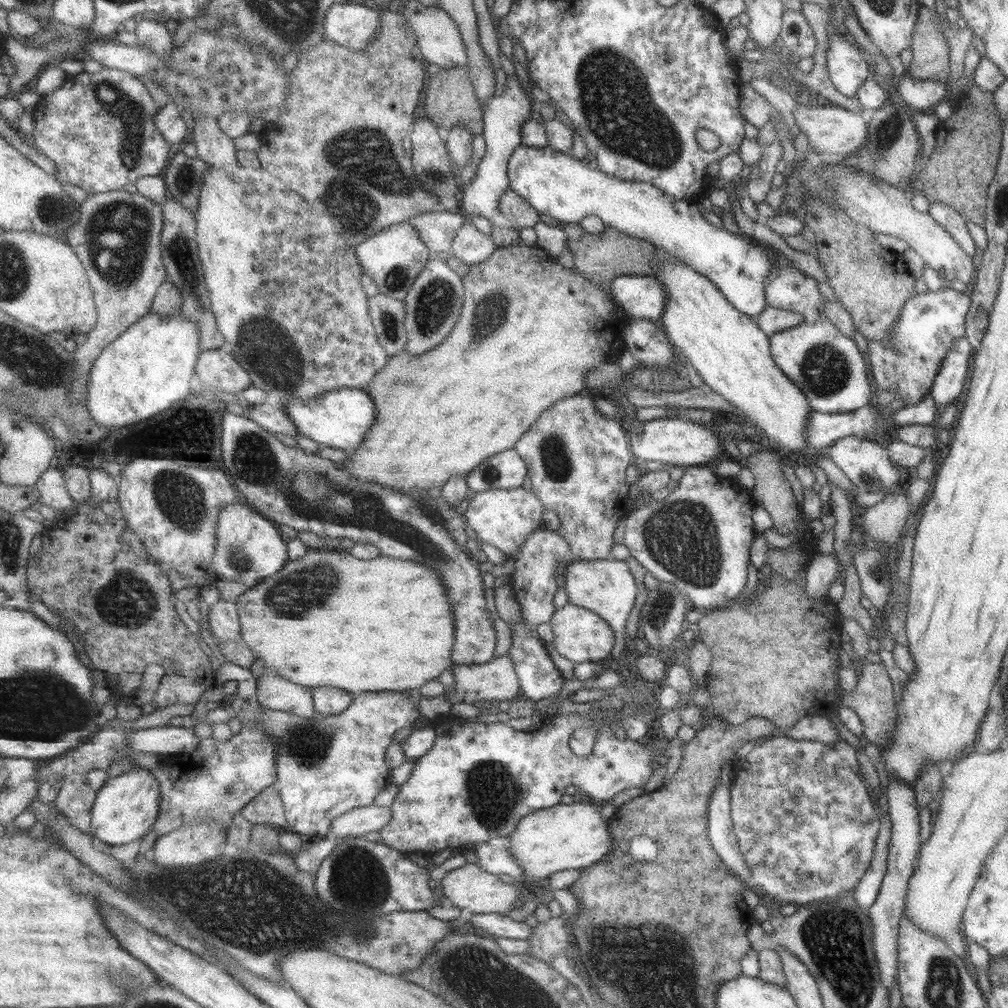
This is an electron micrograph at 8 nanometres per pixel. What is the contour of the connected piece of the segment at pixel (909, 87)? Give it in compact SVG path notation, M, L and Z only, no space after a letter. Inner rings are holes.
M906 75L901 76L895 83L902 102L909 111L921 112L943 98L945 82L938 80L913 79Z

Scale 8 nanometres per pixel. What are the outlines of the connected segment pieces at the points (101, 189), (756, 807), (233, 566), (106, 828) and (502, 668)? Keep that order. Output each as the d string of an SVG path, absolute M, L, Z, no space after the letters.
M103 67L103 69L97 73L85 73L84 71L75 75L73 82L71 78L65 82L65 85L59 90L47 95L41 96L37 106L33 109L36 118L36 129L33 134L33 141L37 145L37 148L51 158L58 168L56 177L60 182L64 184L75 184L84 188L91 195L95 193L108 193L111 191L118 191L125 189L125 186L130 183L136 184L141 177L144 176L163 176L165 170L168 168L168 164L171 162L169 158L169 150L172 148L170 143L163 133L155 126L154 116L162 109L162 106L151 96L148 87L145 84L134 77L131 73L119 70Z
M777 733L773 737L758 741L744 758L732 761L732 765L735 778L729 787L729 796L733 834L739 842L739 852L742 853L744 865L748 868L751 880L763 889L767 898L773 899L776 903L792 903L798 907L807 906L810 903L825 902L826 900L831 901L843 897L848 891L852 892L870 865L874 842L879 831L879 820L869 787L863 779L860 779L853 772L853 769L843 762L838 752L822 742L795 740Z
M243 499L225 505L218 516L216 548L212 567L225 581L234 581L253 588L273 576L290 562L287 554L287 538L272 519L262 515Z
M137 767L121 777L110 779L99 790L92 808L91 833L112 846L129 844L143 838L157 822L161 814L161 783L151 770Z
M507 654L495 657L485 664L462 665L454 663L451 669L454 685L447 692L443 692L443 694L455 704L459 704L459 702L475 703L487 700L496 700L504 703L505 701L512 702L522 697L522 688L514 662Z

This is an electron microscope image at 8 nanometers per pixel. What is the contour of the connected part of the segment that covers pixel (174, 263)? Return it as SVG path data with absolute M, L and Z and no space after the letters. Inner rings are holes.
M169 196L162 204L165 215L165 228L162 234L162 257L166 263L168 279L181 291L183 297L183 317L194 320L201 331L201 351L221 349L226 339L218 328L218 320L214 314L213 303L206 284L206 271L200 257L195 212L182 204L180 200Z

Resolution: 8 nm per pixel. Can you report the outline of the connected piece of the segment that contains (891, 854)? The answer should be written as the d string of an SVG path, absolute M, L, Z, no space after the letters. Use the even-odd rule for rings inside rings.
M895 777L887 780L888 816L891 822L890 841L885 876L879 888L875 902L866 908L866 915L871 923L871 944L879 969L880 983L889 992L896 983L897 976L897 943L898 922L904 909L904 899L907 894L909 877L914 871L916 856L920 847L918 811L913 789Z

